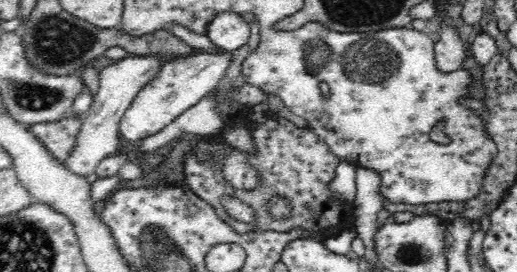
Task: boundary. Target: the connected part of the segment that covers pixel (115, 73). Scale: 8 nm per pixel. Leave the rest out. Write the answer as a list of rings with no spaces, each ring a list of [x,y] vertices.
[[[152,54],[147,56],[128,55],[116,62],[107,62],[98,67],[99,89],[93,96],[90,112],[85,114],[83,122],[78,131],[74,147],[68,157],[62,160],[68,170],[76,175],[90,175],[96,171],[96,165],[105,156],[112,155],[120,147],[120,135],[118,135],[120,119],[130,107],[132,99],[138,91],[150,82],[150,79],[158,73],[158,69],[164,65],[168,58]]]

